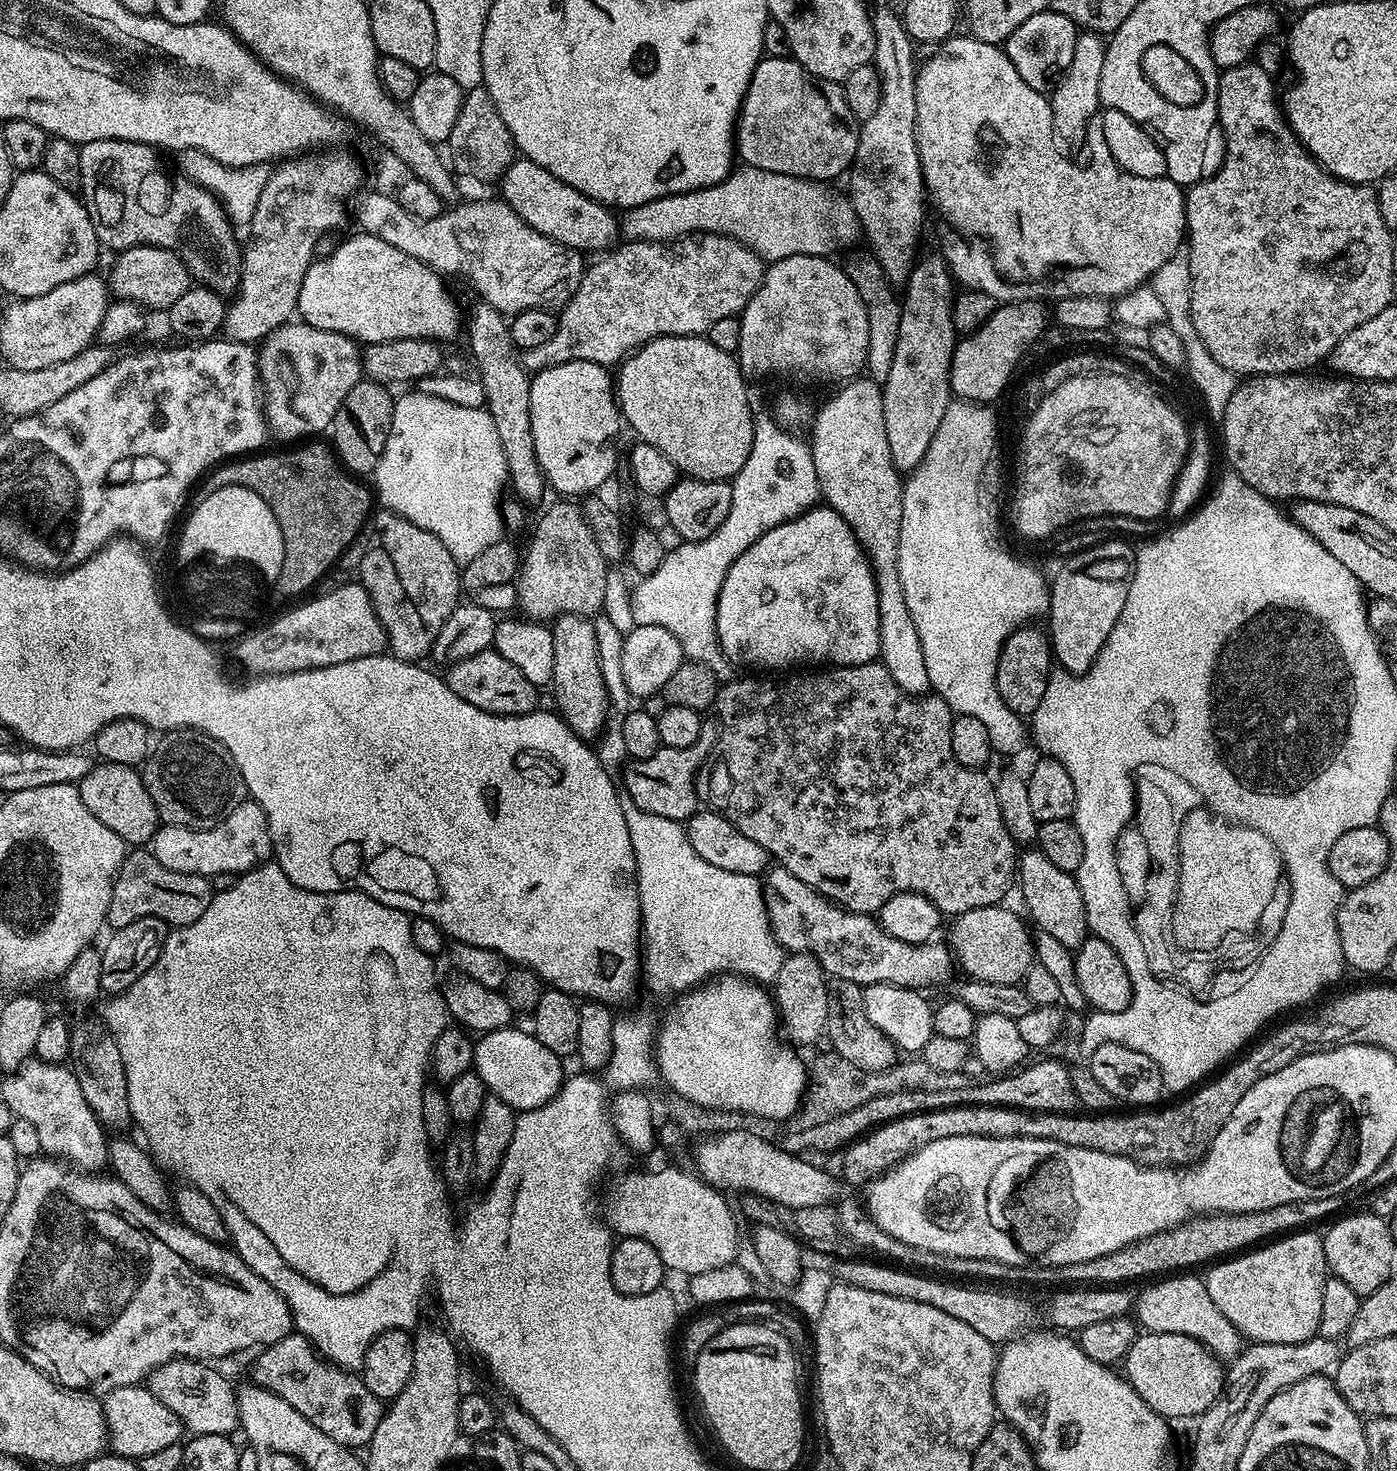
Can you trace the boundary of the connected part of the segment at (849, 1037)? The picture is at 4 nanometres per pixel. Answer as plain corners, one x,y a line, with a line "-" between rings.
831,978
828,981
826,1040
832,1043
829,1044
831,1051
846,1058
846,1062
854,1062
854,1066
862,1066
862,1070
886,1070
898,1060
896,1045
864,1013
864,988
846,978

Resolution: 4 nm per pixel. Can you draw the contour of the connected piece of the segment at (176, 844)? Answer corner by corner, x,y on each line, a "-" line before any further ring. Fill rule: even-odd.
245,798
225,820
218,821
212,828
183,828
177,824
157,828
150,841
150,851
166,870
209,878
227,872
243,874
273,859
266,814
251,798

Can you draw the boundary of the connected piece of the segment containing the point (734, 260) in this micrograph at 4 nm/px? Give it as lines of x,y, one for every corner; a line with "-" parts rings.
698,232
667,242
630,240
613,247
600,258
597,264
589,263
585,267
578,290
574,290
568,303
559,309
554,338
542,346
525,348
519,353
520,365
529,374
575,360
616,366
643,344
659,336
704,336
718,318
739,317
764,281
766,271
765,261
757,252
751,252
734,238
713,232

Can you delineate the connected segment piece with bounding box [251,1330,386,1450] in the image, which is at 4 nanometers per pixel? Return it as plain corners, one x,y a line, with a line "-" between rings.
293,1330
286,1338
261,1347
255,1356
251,1379
257,1386
290,1402
290,1406
294,1406
302,1418
314,1422
322,1434
353,1450
363,1449
374,1438
374,1430
378,1430
378,1422
382,1422
386,1411
385,1401
370,1394
355,1371
323,1359
302,1333

